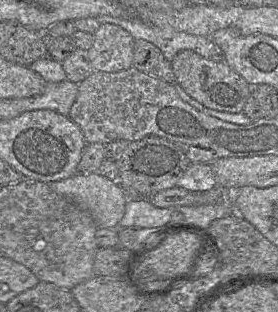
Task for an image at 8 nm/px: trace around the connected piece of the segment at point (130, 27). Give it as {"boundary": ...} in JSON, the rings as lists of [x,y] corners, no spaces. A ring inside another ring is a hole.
{"boundary":[[[99,16],[97,20],[100,24],[111,23],[122,27],[135,40],[143,39],[154,44],[170,62],[181,50],[192,50],[203,58],[210,59],[210,37],[197,36],[172,28],[149,26],[138,19]]]}

